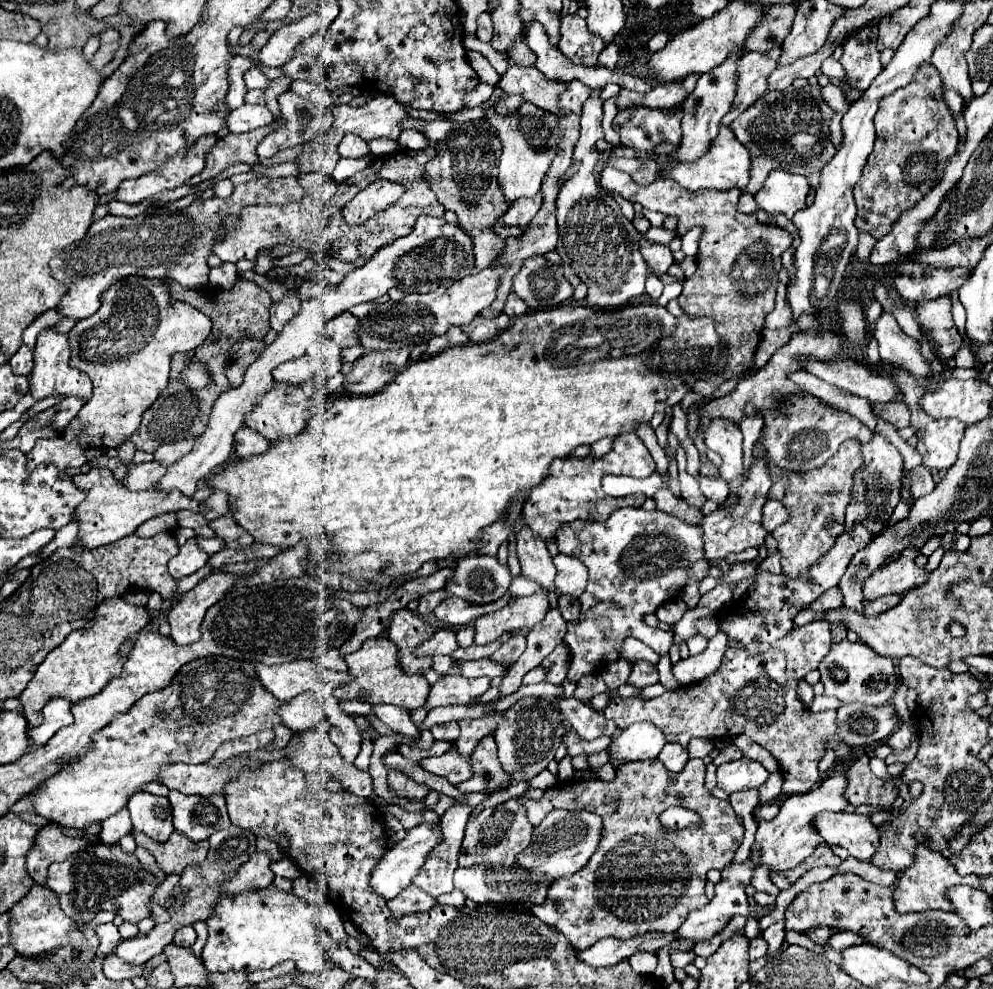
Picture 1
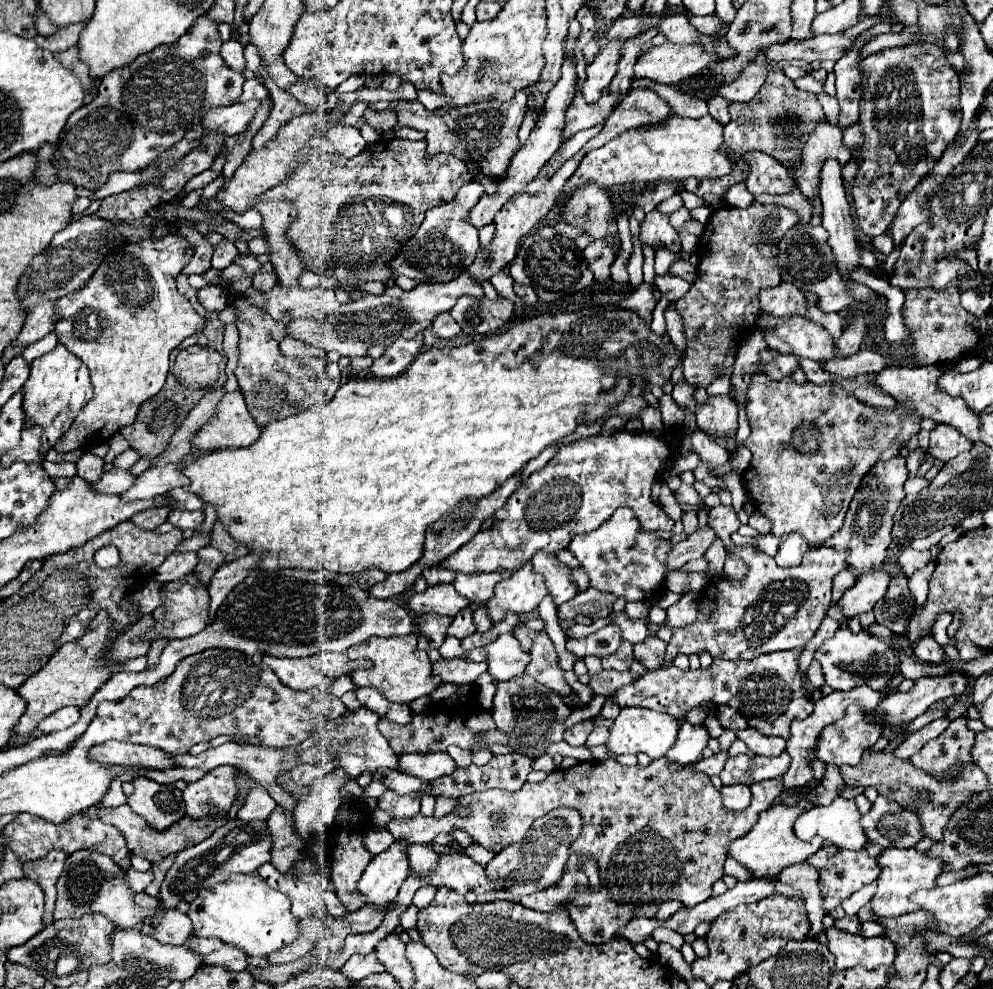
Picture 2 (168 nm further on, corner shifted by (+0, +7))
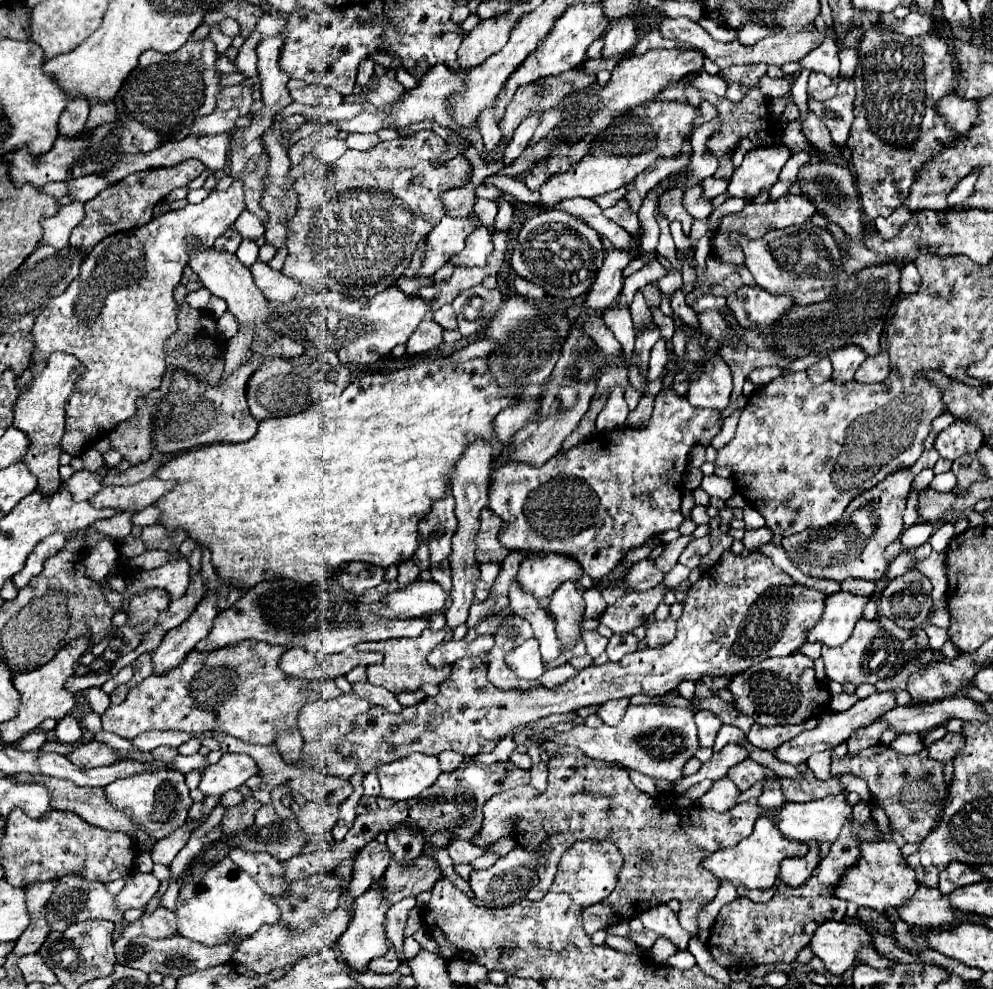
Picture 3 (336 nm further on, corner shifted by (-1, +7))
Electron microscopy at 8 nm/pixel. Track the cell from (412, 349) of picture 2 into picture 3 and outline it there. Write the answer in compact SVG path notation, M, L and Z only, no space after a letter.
M430 316L424 318L424 322L416 328L416 332L408 340L408 354L422 354L438 348L442 344L442 332L444 328L436 324Z

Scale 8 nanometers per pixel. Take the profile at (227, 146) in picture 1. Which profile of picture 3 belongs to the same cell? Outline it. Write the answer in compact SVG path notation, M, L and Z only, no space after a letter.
M184 160L184 162L170 166L170 168L152 168L152 170L130 174L124 180L108 186L96 198L92 198L90 202L84 204L86 218L82 220L82 224L78 224L72 230L70 246L78 248L78 250L88 250L114 232L138 228L138 226L150 222L152 220L152 208L160 200L164 200L174 188L186 186L190 180L198 178L204 170L206 168L204 168L204 164L200 164L200 160Z

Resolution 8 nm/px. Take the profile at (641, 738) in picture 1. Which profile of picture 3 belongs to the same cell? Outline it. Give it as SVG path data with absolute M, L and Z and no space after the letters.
M630 704L624 718L616 726L602 724L598 728L588 728L586 724L582 724L582 726L574 726L568 732L556 732L550 738L544 738L542 734L536 734L532 730L526 730L522 732L522 738L536 746L544 742L576 746L594 760L618 762L624 768L636 770L650 778L674 782L674 780L680 780L684 764L700 750L694 714L696 714L694 708L682 708L682 706L666 706L666 704L634 706Z

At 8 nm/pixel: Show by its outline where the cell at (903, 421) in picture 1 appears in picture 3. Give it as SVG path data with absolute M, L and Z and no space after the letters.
M882 352L878 356L872 356L872 358L866 358L862 362L862 366L856 370L856 376L854 380L856 382L866 382L866 384L872 384L872 382L882 382L890 372L890 366L888 366L888 354Z

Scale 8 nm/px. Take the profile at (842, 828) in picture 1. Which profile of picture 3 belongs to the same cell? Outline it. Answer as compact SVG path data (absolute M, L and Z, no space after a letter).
M844 794L838 796L826 796L820 800L808 800L808 802L784 802L778 810L778 828L780 832L796 842L808 842L808 840L818 840L818 842L834 842L846 824L848 816L852 816L852 806L846 804Z

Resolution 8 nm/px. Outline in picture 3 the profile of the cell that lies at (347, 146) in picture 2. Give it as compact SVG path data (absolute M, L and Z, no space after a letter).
M338 138L320 140L320 142L312 148L312 154L314 154L314 158L318 158L320 164L332 164L332 162L338 160L344 152L346 152L344 140L338 140Z

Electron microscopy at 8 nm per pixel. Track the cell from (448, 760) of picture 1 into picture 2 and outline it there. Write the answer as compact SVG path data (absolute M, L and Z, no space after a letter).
M427 752L427 754L403 754L399 756L399 766L403 772L413 774L425 782L433 782L443 774L451 774L457 766L447 752Z

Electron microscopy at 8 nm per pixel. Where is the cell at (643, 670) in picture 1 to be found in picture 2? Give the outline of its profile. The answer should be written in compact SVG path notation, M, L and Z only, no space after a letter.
M647 636L643 644L635 646L635 660L639 660L647 670L659 670L663 664L667 644L657 636Z

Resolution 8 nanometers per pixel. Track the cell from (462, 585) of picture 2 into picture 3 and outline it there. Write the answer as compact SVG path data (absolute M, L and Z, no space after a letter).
M494 562L480 564L480 578L478 578L478 586L476 586L476 600L482 602L482 600L488 598L498 572L500 572L500 564L494 564Z

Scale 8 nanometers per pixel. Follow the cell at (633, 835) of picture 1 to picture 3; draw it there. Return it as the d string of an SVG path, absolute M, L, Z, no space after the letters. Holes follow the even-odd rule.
M562 746L560 752L552 754L552 758L550 758L548 788L544 794L536 794L536 790L532 786L520 786L520 788L500 792L500 794L492 796L492 800L488 800L488 804L484 804L484 832L480 832L480 840L476 840L476 842L478 842L478 846L488 846L498 838L508 836L510 828L512 828L512 836L518 840L519 845L528 848L530 852L536 852L540 848L540 844L546 844L550 848L548 862L538 868L538 884L528 890L528 898L540 900L548 892L550 884L554 882L554 874L556 874L560 856L574 842L578 842L578 840L612 840L624 856L624 868L620 872L620 880L618 880L614 892L608 898L604 898L602 902L592 904L582 912L584 932L588 936L592 936L596 930L604 930L630 916L632 918L638 916L640 914L638 910L648 910L648 908L666 904L668 900L676 898L681 904L681 909L677 914L680 925L689 933L698 933L696 914L716 896L716 890L718 890L716 880L712 880L712 876L708 876L708 872L704 872L704 868L700 868L702 860L706 856L710 856L712 852L716 852L720 848L728 848L728 846L736 846L742 838L750 836L758 816L760 816L760 808L756 806L754 798L744 804L738 804L736 808L732 808L724 814L700 808L696 804L690 808L680 808L680 806L676 806L674 798L666 798L666 802L662 798L650 798L648 794L644 794L642 790L638 790L632 784L628 772L624 768L614 766L612 762L592 760L592 758L584 756L584 752L580 752L578 748ZM510 816L516 816L512 826L508 824ZM620 896L628 896L626 904L622 902Z

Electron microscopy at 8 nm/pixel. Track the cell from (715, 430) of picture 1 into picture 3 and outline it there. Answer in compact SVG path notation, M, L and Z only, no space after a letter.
M716 354L704 364L702 374L688 384L686 398L690 400L692 406L698 406L698 408L724 410L730 402L730 394L732 394L730 368Z

